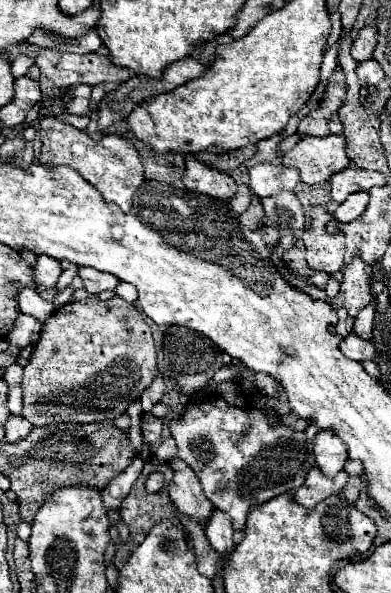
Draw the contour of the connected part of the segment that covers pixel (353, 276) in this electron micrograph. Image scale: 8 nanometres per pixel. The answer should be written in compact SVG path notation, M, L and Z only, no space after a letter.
M358 256L344 266L344 280L340 282L340 292L336 298L332 298L330 306L336 308L346 308L350 318L356 318L358 312L370 304L372 294L370 294L370 274L368 274L368 264L360 260Z

